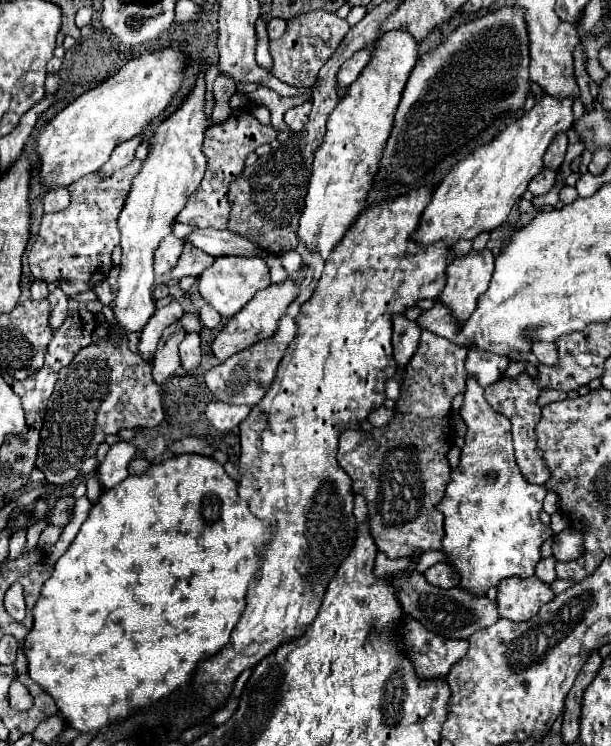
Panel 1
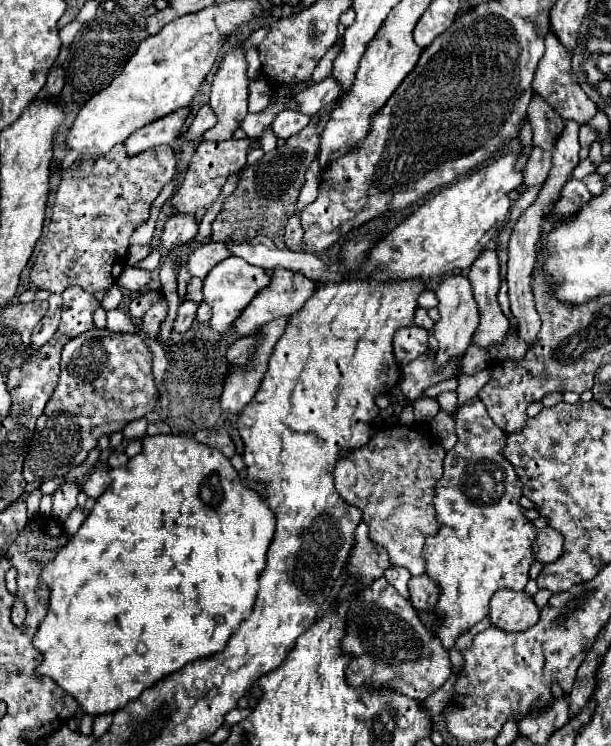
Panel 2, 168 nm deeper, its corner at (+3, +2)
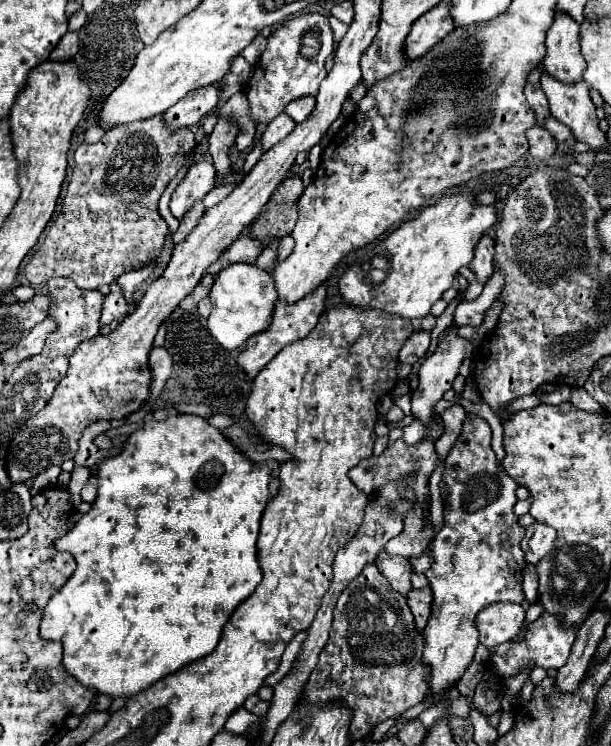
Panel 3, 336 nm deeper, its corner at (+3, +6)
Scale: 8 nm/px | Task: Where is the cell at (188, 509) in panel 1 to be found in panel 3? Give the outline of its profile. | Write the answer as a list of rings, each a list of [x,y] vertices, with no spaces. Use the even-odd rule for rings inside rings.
[[[173,415],[165,421],[149,421],[133,435],[129,435],[125,449],[117,457],[109,457],[99,465],[99,489],[97,499],[91,509],[75,523],[75,527],[61,539],[55,541],[55,549],[69,551],[75,557],[77,569],[65,581],[65,585],[49,599],[43,609],[41,621],[41,639],[61,641],[65,647],[63,667],[75,677],[83,687],[91,687],[97,693],[115,697],[135,697],[139,691],[147,689],[151,683],[163,679],[165,675],[181,669],[187,663],[193,663],[205,655],[209,655],[221,637],[221,631],[235,607],[245,601],[261,581],[261,567],[257,563],[257,537],[259,537],[259,521],[261,513],[269,501],[269,475],[271,469],[267,465],[257,467],[247,457],[243,457],[223,435],[219,429],[211,427],[203,417],[197,415]]]

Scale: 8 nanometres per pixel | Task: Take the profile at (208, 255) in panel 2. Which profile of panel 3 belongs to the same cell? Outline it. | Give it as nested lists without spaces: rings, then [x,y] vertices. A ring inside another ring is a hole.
[[[241,235],[235,243],[231,243],[231,247],[227,247],[227,251],[223,251],[223,255],[215,263],[211,263],[207,273],[209,275],[217,275],[229,263],[239,263],[239,261],[255,263],[257,257],[259,257],[259,247],[261,247],[261,243],[257,239]]]

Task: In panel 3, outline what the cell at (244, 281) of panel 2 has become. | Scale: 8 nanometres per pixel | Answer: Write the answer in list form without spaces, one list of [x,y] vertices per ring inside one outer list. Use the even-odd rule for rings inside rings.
[[[231,263],[219,275],[215,275],[213,289],[209,293],[211,299],[211,315],[207,319],[209,333],[225,347],[237,349],[247,337],[267,329],[271,321],[271,311],[277,301],[277,289],[269,273],[259,269],[253,263]]]

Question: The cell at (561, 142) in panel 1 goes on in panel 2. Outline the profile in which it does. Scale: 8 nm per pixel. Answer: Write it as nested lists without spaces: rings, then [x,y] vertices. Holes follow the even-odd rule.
[[[533,95],[527,109],[527,119],[533,127],[533,145],[551,151],[555,139],[565,127],[563,119],[559,119],[559,115],[555,115],[555,111],[549,107],[549,103],[543,101],[539,95]]]

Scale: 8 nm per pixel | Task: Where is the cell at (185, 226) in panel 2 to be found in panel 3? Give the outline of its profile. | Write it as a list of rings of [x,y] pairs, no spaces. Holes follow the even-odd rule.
[[[199,161],[191,165],[189,173],[181,181],[181,185],[173,191],[169,201],[169,209],[175,219],[183,219],[189,209],[201,201],[215,187],[215,167],[211,161]]]

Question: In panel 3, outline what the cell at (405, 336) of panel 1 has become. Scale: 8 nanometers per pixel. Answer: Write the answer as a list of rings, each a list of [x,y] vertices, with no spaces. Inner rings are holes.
[[[415,331],[415,333],[405,341],[405,345],[401,347],[401,351],[399,351],[399,361],[401,361],[401,363],[409,363],[409,365],[417,363],[419,357],[427,353],[429,345],[431,345],[431,333],[429,333],[429,331]]]

